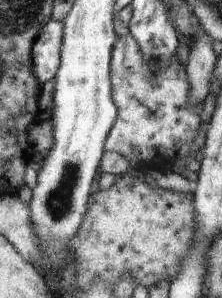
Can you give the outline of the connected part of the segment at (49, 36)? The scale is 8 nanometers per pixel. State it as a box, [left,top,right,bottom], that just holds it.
[34,19,64,83]

